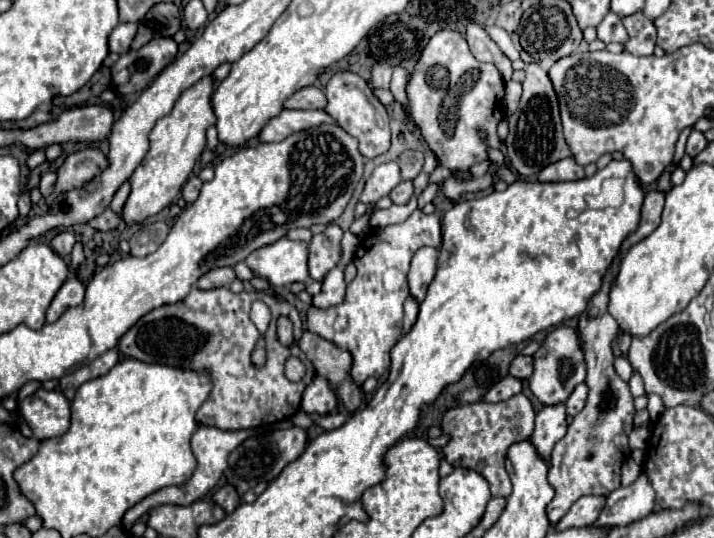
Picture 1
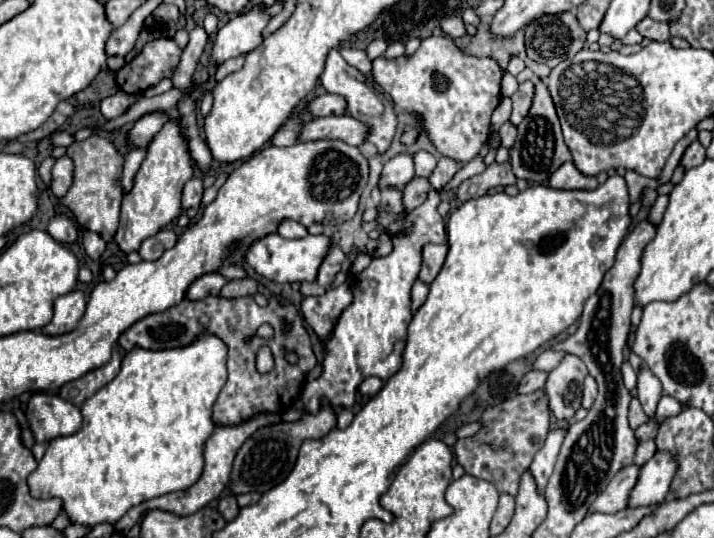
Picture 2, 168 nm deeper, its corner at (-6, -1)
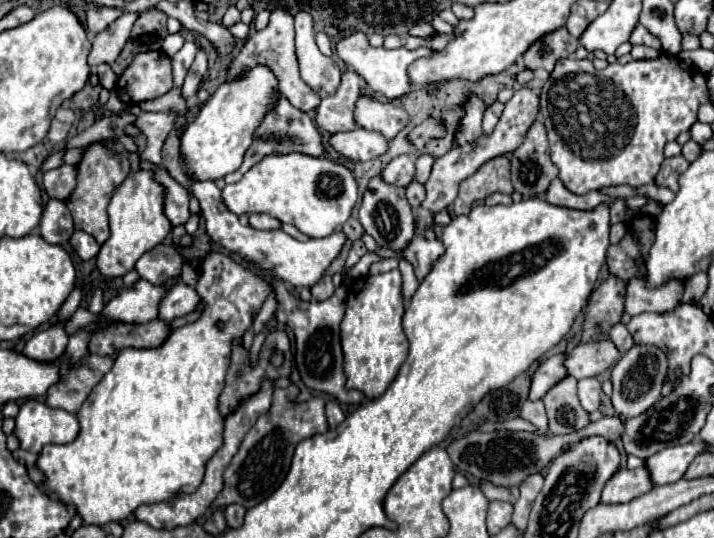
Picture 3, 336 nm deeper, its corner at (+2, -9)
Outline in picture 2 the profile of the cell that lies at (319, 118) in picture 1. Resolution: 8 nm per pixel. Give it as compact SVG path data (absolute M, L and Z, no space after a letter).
M349 114L343 116L323 116L323 118L311 118L301 124L299 140L319 140L319 138L329 138L329 140L343 140L351 146L361 146L365 138L367 126Z

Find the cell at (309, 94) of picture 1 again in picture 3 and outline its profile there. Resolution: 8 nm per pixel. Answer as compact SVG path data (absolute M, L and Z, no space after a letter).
M351 68L343 72L341 86L331 96L325 96L317 108L317 126L327 134L349 132L357 128L353 108L359 98L361 76Z

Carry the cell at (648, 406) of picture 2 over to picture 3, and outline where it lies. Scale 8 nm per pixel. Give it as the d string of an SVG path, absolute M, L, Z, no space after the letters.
M635 344L631 350L627 350L621 360L611 370L611 382L613 382L613 408L623 418L633 418L643 414L649 406L653 406L663 388L663 380L667 374L667 356L657 346L647 344Z

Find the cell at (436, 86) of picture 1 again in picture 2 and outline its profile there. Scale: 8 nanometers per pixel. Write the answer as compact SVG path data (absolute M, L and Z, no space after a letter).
M449 36L425 38L411 58L401 56L395 60L385 58L373 60L373 78L391 96L395 106L419 118L419 126L425 130L425 134L429 136L439 154L457 158L461 162L469 162L471 158L479 156L481 148L489 138L491 114L501 102L499 78L503 76L503 72L499 74L499 70L501 68L497 68L495 60L465 54L461 48L455 46L455 42Z

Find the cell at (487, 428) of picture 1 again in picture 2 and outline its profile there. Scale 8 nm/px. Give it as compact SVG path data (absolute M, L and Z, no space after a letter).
M543 390L515 396L487 408L479 420L481 430L475 436L457 440L453 446L457 462L467 474L491 482L501 494L517 494L519 476L529 468L535 452L545 442L549 432L549 406Z

